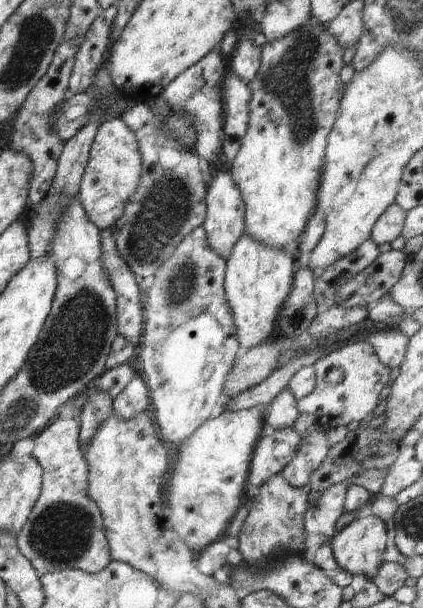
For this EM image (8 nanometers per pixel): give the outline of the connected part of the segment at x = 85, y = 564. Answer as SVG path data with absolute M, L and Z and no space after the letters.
M78 418L51 421L33 438L31 455L42 467L41 493L17 537L19 551L32 563L38 576L60 572L64 569L80 569L82 572L96 575L111 562L111 552L103 527L103 518L98 505L88 496L89 466L86 464L79 445Z

